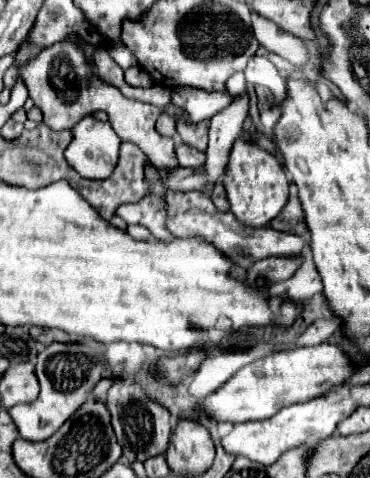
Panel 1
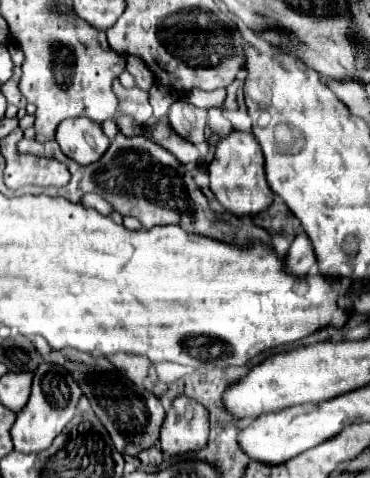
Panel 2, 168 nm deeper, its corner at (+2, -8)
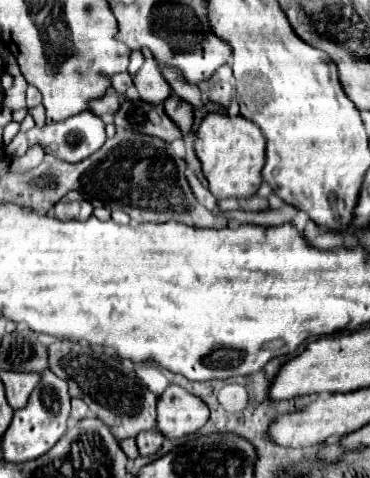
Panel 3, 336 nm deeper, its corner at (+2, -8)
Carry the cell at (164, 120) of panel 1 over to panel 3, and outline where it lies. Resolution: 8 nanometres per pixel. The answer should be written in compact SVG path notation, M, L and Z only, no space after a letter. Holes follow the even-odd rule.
M154 56L146 58L140 72L134 76L134 84L136 84L138 92L140 92L142 102L152 104L152 106L162 104L168 96L172 96L172 88L166 82L166 78L162 76Z

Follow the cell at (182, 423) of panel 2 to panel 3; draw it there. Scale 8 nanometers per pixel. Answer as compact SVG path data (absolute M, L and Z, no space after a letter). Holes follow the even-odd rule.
M170 384L158 398L158 430L170 440L198 432L208 418L208 406L176 384Z

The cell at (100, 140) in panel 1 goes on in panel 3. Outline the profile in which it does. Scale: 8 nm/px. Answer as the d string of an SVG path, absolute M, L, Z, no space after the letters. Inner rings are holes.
M80 112L78 116L70 116L70 118L62 120L62 122L54 122L54 124L44 126L44 128L32 128L28 132L18 132L16 138L8 144L6 154L10 158L24 156L30 146L42 144L42 148L46 148L46 154L58 156L58 158L62 158L66 162L78 162L78 160L88 158L92 152L96 152L104 142L106 142L106 130L104 130L102 118L98 118L92 112Z

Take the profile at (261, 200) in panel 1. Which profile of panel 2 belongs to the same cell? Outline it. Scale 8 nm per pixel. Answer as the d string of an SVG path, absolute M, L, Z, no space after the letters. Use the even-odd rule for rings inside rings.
M234 130L228 136L220 138L216 142L214 158L208 164L208 174L210 174L210 190L228 212L234 212L236 216L246 216L270 208L274 194L268 188L264 176L264 156L252 132Z

